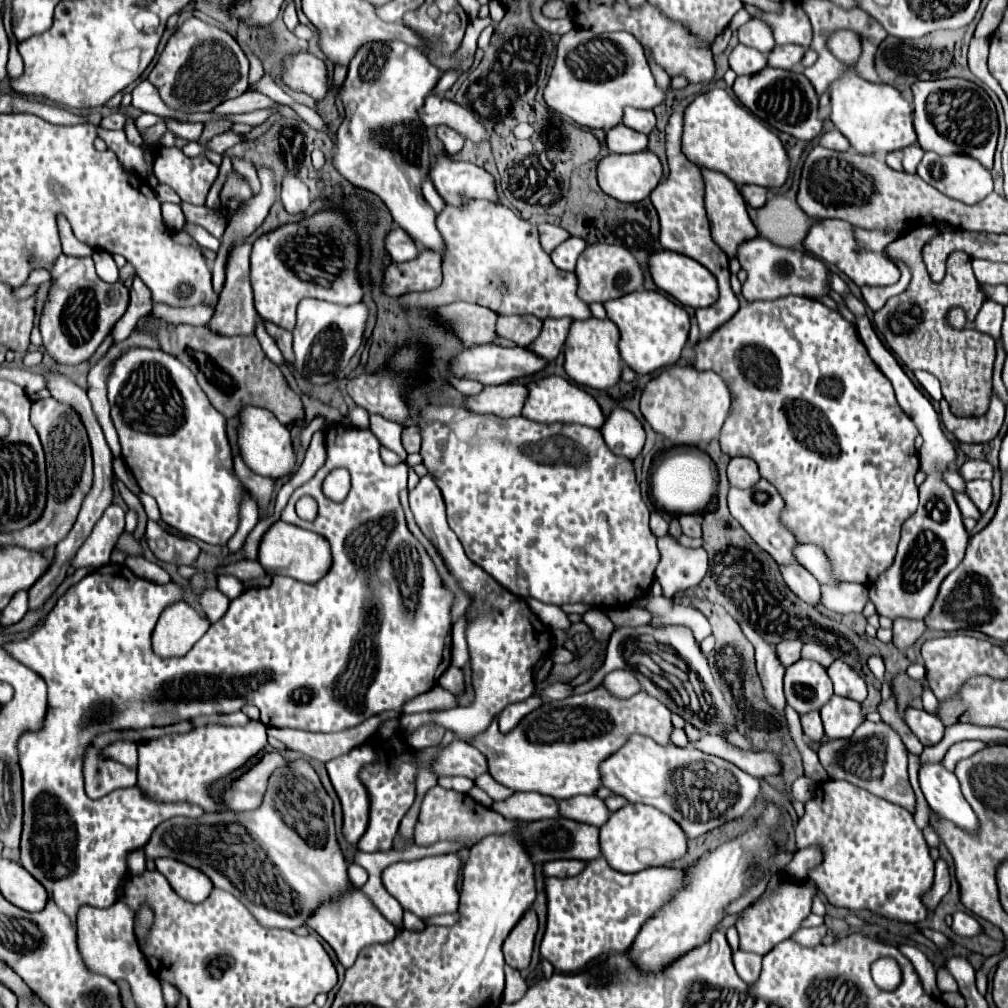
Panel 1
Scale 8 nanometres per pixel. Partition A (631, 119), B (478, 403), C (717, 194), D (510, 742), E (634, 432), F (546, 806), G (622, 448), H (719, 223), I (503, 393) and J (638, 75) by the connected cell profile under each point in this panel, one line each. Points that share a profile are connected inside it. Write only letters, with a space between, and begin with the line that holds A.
A
B I
C H
D
E G
F
J

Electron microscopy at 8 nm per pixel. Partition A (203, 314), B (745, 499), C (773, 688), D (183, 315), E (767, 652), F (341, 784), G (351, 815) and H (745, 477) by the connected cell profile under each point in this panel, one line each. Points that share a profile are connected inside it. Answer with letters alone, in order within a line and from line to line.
A D
B
C E
F G
H

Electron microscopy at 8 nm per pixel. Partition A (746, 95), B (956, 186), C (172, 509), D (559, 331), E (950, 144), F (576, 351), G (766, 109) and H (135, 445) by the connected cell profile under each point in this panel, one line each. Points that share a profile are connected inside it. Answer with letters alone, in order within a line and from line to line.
A G
B
C H
D
E
F

